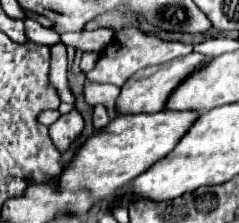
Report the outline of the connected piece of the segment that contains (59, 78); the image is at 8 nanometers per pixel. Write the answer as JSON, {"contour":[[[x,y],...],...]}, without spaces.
{"contour":[[[54,45],[52,47],[52,65],[50,65],[50,75],[52,75],[52,85],[58,89],[58,95],[64,103],[70,103],[74,105],[76,103],[76,97],[72,95],[70,91],[70,85],[68,85],[68,61],[66,61],[66,51],[56,51],[58,47],[64,49],[64,45]]]}

